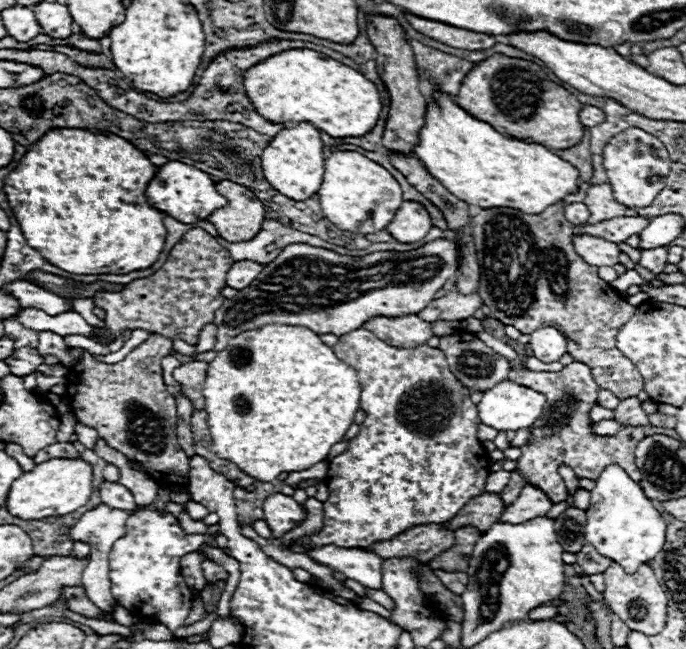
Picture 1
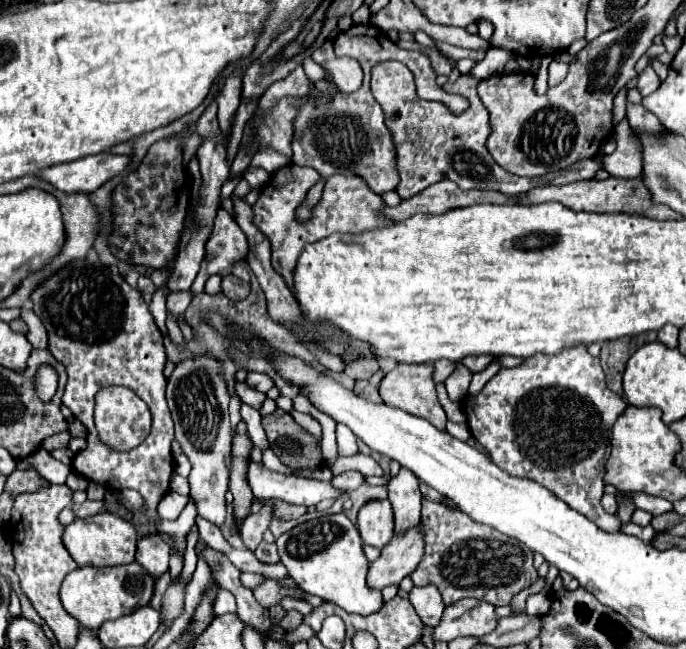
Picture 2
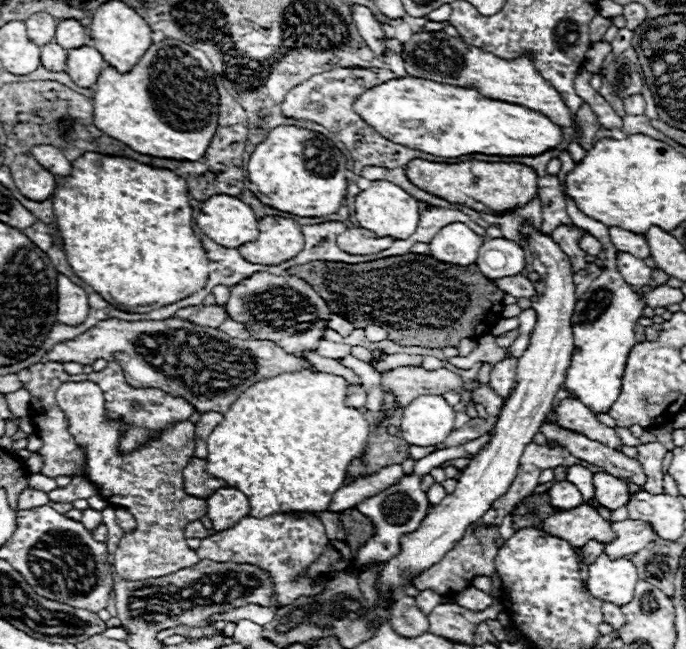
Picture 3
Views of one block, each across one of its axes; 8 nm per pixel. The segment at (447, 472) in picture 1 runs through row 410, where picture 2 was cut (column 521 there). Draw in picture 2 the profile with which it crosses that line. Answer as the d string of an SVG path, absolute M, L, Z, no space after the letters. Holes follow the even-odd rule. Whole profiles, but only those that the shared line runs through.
M584 344L564 348L560 354L534 354L516 368L502 368L476 396L462 398L462 410L468 418L472 436L488 450L496 466L512 476L528 478L548 488L556 498L566 502L572 510L584 514L600 530L618 532L620 520L604 512L600 498L604 494L604 462L608 458L610 430L616 418L628 404L622 396L606 386L606 376L600 358L588 354Z

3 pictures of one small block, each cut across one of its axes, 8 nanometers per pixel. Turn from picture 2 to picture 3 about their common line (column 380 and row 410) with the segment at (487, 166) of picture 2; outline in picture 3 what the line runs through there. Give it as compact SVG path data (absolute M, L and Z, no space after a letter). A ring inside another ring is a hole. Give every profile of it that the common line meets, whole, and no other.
M66 382L66 384L62 384L56 392L56 402L68 418L70 434L74 436L76 444L80 444L86 452L86 474L84 476L96 486L98 494L104 500L108 500L114 506L128 508L128 512L132 512L132 516L138 522L138 528L134 532L125 533L124 538L118 544L118 550L114 552L116 572L126 580L146 580L146 578L158 578L158 576L172 574L174 570L180 570L180 568L194 566L200 558L196 556L196 552L192 548L188 548L184 528L186 528L186 524L206 516L206 510L208 510L208 504L204 498L196 498L196 496L186 494L184 486L182 486L182 470L190 462L190 458L194 456L194 440L196 440L194 424L190 420L170 424L162 430L162 436L152 438L150 442L138 446L130 454L120 454L118 442L120 442L120 436L122 436L126 426L124 426L124 422L106 418L104 396L102 396L102 390L94 382Z

